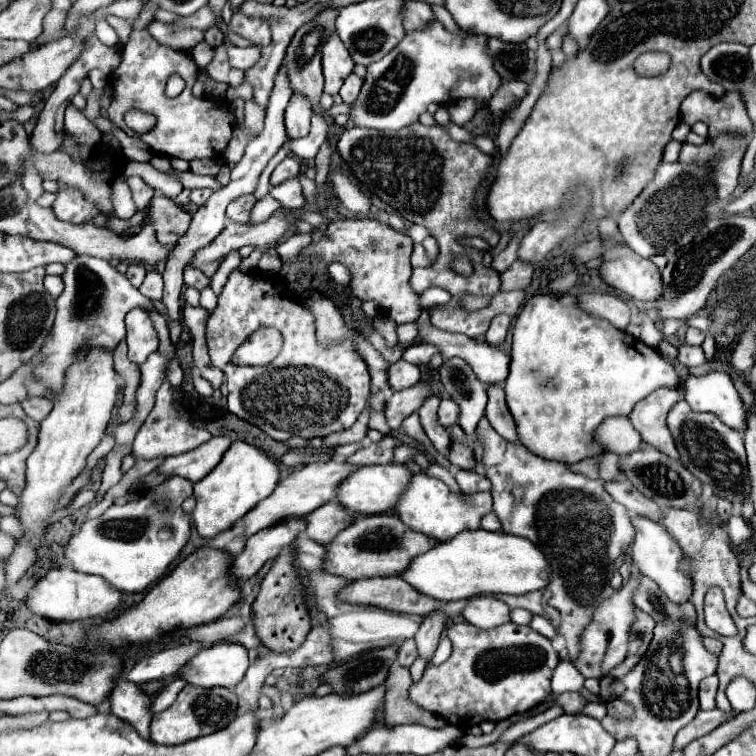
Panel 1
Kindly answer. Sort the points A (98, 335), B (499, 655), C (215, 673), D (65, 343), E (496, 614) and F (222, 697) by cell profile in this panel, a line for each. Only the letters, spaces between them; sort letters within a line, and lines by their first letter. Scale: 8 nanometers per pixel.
A D
B
C
E
F

